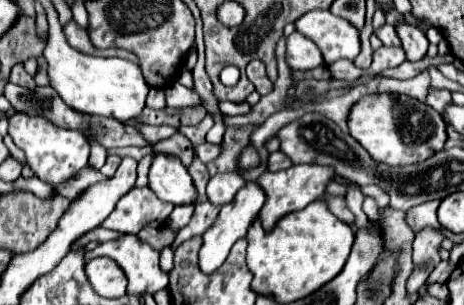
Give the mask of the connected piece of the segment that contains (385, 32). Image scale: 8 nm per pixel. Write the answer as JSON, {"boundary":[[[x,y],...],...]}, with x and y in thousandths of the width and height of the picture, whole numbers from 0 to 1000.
{"boundary":[[[830,75],[825,89],[817,89],[808,102],[808,115],[825,134],[825,148],[860,148],[864,141],[860,121],[856,121],[856,108],[851,108],[851,95],[847,95],[847,82],[838,82],[838,75]]]}

